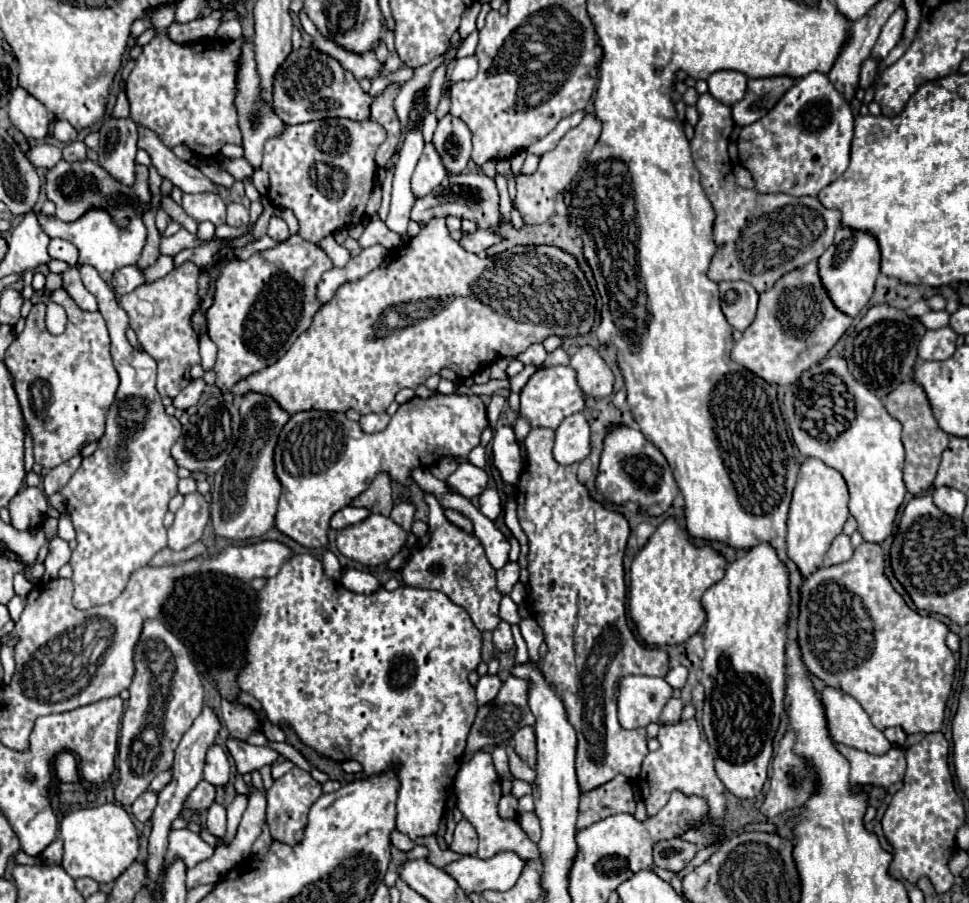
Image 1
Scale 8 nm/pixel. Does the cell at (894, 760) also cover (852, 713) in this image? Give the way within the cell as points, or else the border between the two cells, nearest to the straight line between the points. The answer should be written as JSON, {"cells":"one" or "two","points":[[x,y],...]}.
{"cells":"two","points":[[836,743],[845,744],[846,746],[856,748],[856,750],[873,755],[886,754],[893,746]]}

